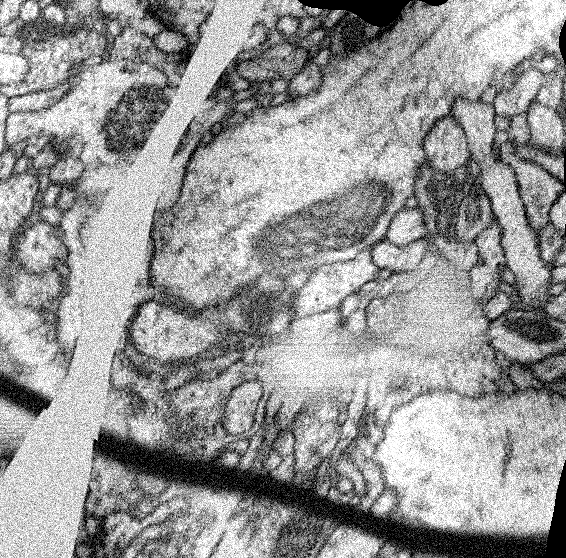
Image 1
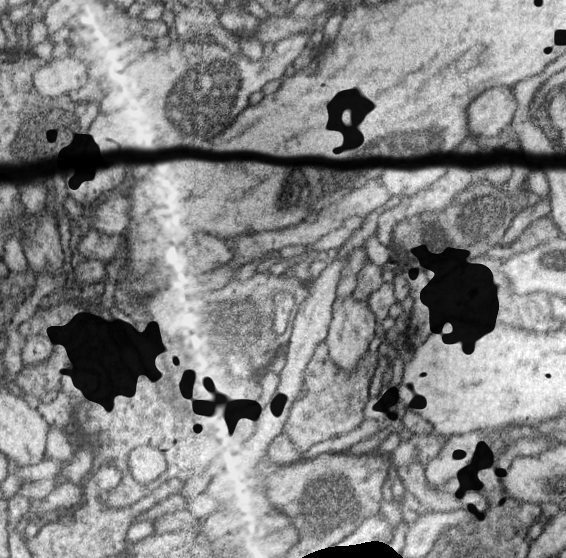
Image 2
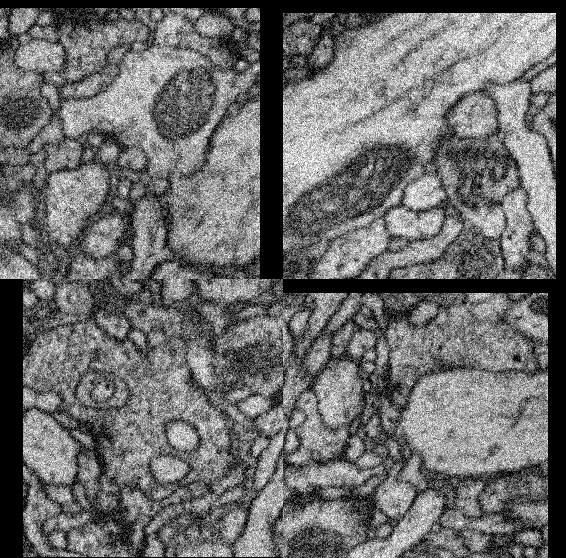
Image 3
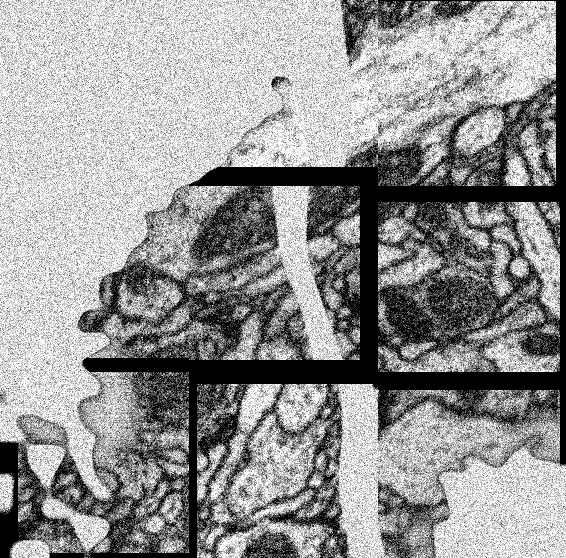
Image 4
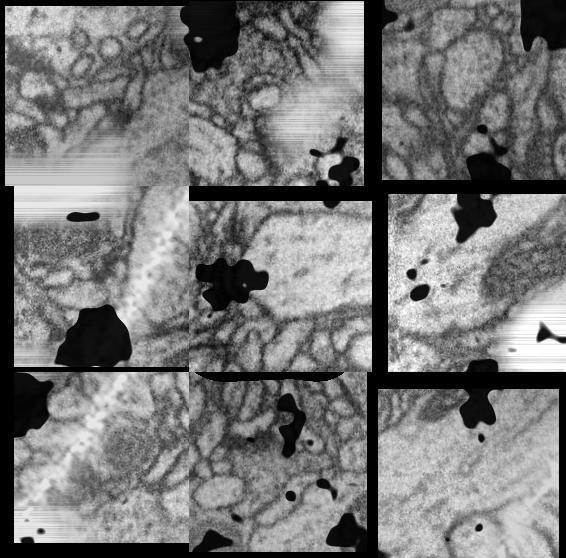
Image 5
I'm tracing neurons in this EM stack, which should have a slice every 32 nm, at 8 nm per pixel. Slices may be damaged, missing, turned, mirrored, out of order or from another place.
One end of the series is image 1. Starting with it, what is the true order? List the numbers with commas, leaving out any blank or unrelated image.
1, 3, 5, 2, 4

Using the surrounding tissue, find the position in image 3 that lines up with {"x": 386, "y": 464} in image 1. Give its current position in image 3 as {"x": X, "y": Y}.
{"x": 412, "y": 428}

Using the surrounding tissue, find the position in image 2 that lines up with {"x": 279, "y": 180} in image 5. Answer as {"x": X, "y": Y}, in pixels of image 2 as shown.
{"x": 89, "y": 471}

